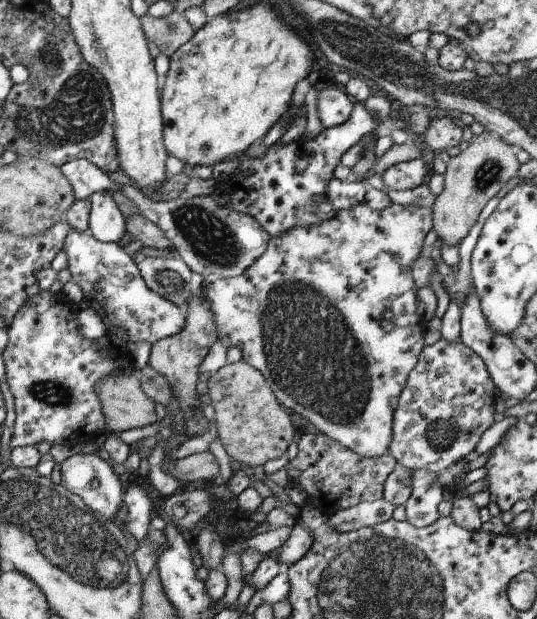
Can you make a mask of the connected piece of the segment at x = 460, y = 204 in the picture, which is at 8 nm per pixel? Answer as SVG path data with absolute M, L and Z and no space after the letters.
M486 132L468 138L471 139L466 149L454 151L446 158L444 188L431 206L432 227L438 233L438 241L454 246L470 232L479 213L503 189L503 185L507 187L517 180L521 165L515 156L518 149L499 136Z

